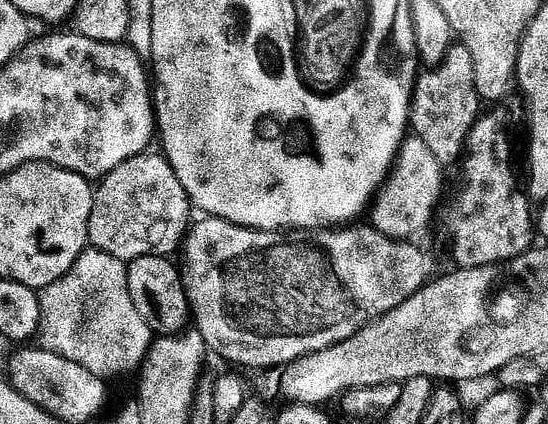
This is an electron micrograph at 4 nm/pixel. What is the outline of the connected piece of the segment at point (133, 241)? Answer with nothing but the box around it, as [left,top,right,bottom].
[89,152,195,264]

